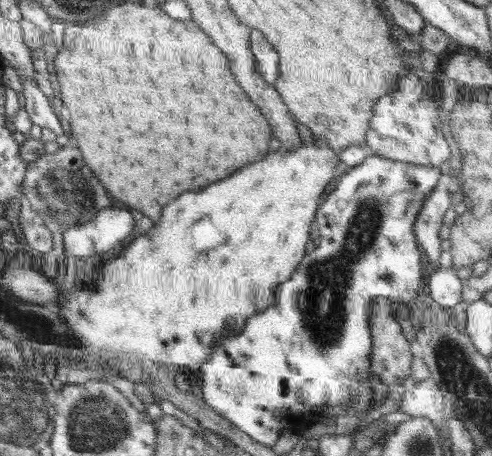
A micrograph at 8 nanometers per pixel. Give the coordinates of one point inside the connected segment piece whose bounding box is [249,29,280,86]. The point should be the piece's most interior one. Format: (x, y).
(267, 60)

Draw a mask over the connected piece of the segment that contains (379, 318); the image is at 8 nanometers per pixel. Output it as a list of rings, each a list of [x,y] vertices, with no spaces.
[[[380,297],[371,304],[370,332],[371,332],[371,365],[369,374],[378,376],[382,384],[400,386],[410,376],[412,353],[409,340],[396,328],[396,333],[390,334],[394,326],[390,326],[390,316],[394,315],[393,303],[386,297]]]

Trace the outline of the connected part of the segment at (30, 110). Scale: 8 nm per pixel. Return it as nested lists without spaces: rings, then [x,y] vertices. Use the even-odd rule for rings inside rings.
[[[20,75],[22,82],[25,111],[31,122],[41,128],[52,130],[58,137],[64,134],[58,116],[54,113],[51,102],[39,89],[39,86],[26,75]]]

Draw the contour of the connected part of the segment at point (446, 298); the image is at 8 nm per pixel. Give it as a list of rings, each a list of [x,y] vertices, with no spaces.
[[[438,268],[428,278],[430,296],[446,309],[453,309],[461,302],[462,280],[454,268]]]

